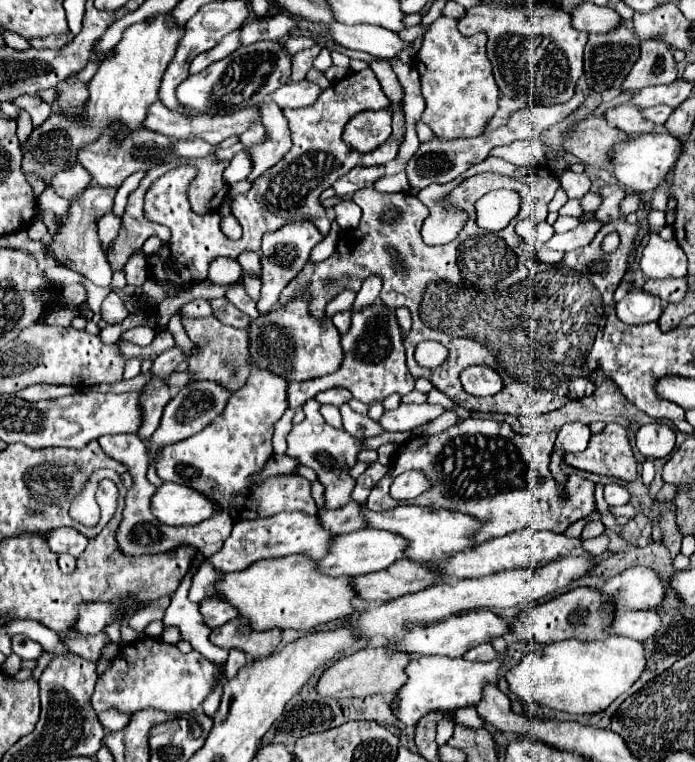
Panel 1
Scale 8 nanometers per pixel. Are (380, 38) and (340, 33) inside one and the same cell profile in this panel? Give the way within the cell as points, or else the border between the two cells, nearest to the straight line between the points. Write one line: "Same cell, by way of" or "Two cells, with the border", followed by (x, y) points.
Same cell, by way of (360, 38)

